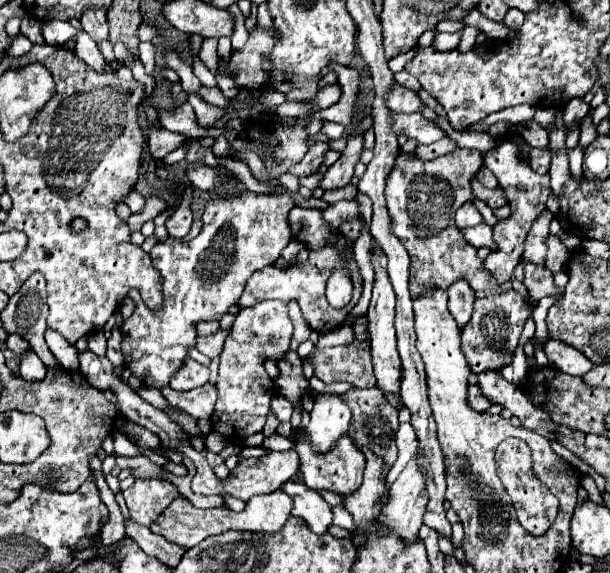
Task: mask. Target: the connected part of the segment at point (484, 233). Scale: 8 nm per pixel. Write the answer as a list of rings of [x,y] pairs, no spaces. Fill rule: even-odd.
[[[481,223],[479,227],[469,227],[469,229],[461,229],[461,233],[465,235],[465,239],[471,241],[473,247],[487,247],[487,249],[497,249],[497,245],[493,243],[493,229],[487,223]]]

